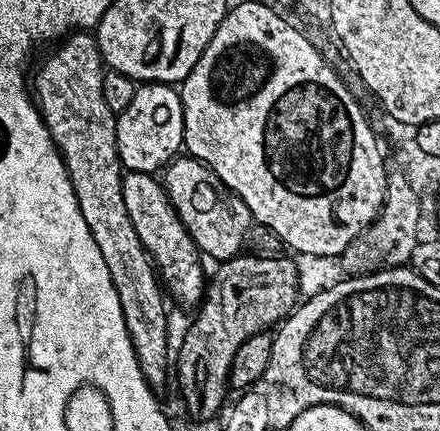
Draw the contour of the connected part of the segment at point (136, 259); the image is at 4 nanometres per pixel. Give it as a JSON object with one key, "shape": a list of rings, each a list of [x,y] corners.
{"shape":[[[75,31],[70,34],[43,62],[33,77],[33,100],[39,107],[39,114],[47,125],[53,143],[63,156],[65,167],[69,171],[69,183],[73,183],[73,195],[77,195],[77,207],[81,207],[81,215],[89,227],[89,235],[93,235],[93,243],[101,250],[101,259],[105,259],[105,267],[109,267],[109,279],[113,279],[113,287],[117,287],[117,299],[121,299],[121,315],[125,315],[125,327],[129,331],[129,339],[133,343],[133,351],[137,355],[137,363],[141,367],[141,375],[145,375],[148,385],[155,391],[161,390],[169,381],[169,353],[167,357],[167,305],[163,302],[165,289],[161,278],[151,260],[147,249],[137,235],[137,227],[133,227],[133,219],[129,219],[129,211],[125,208],[123,194],[123,164],[119,162],[117,151],[117,114],[109,111],[105,103],[105,95],[101,95],[101,83],[105,66],[99,47],[90,32]]]}

